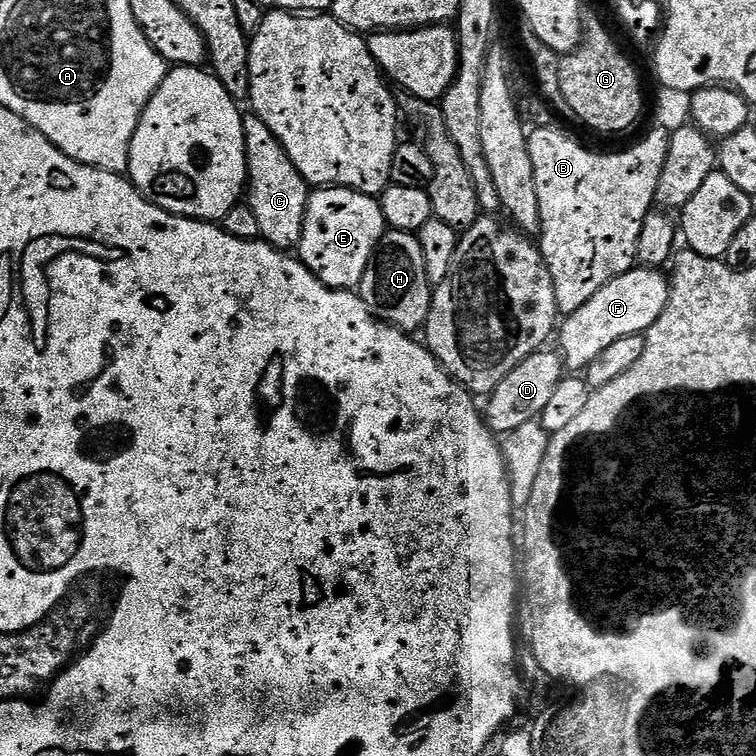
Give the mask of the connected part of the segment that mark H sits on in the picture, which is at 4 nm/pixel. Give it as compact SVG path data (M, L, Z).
M385 231L366 266L366 274L358 289L358 295L365 306L391 328L416 334L428 320L433 291L434 285L426 278L426 261L422 258L419 235Z

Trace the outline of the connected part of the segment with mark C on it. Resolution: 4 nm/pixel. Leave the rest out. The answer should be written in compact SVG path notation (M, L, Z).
M255 114L244 116L244 145L246 146L246 162L248 163L246 203L250 206L250 210L254 210L260 239L265 244L271 244L274 248L295 249L302 238L310 185L307 180L302 178L302 174L296 169L294 162L290 162L290 154L286 154L282 142L278 142L278 138L272 133L270 126L266 126L266 122L262 122L262 118L258 118Z

